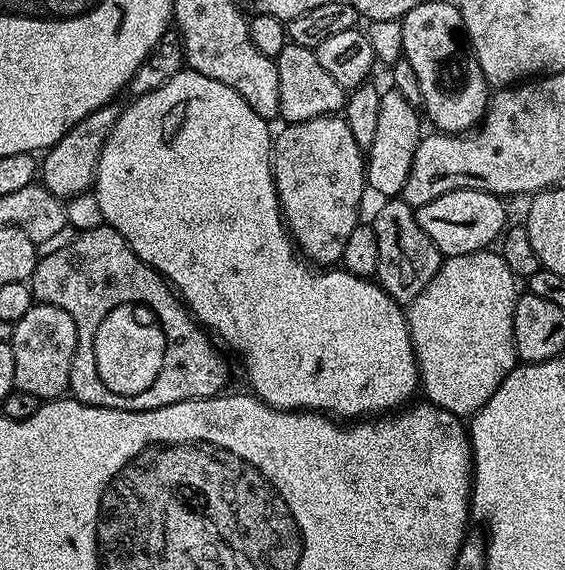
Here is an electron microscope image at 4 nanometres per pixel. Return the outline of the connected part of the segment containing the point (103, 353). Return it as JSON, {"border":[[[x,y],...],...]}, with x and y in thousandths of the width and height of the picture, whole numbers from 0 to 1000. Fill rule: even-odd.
{"border":[[[186,393],[165,404],[143,404],[135,419],[117,428],[117,435],[103,435],[103,442],[76,447],[64,461],[53,500],[58,525],[65,532],[80,530],[115,544],[142,540],[142,526],[149,526],[152,516],[170,512],[170,495],[184,488],[244,488],[241,498],[258,502],[255,509],[269,509],[269,540],[262,540],[269,544],[269,558],[258,558],[255,533],[244,530],[234,544],[227,540],[227,551],[219,551],[212,561],[209,551],[198,547],[173,589],[173,632],[181,635],[177,646],[184,667],[191,677],[198,674],[205,688],[216,681],[219,695],[212,695],[212,705],[223,709],[223,719],[271,719],[329,702],[379,698],[402,679],[396,675],[404,670],[404,642],[396,637],[395,625],[382,616],[384,602],[372,591],[370,581],[340,556],[340,549],[319,528],[319,518],[299,502],[297,493],[241,447],[202,398]],[[269,575],[287,589],[287,635],[269,667],[269,688],[234,698],[230,684],[223,691],[219,674],[212,677],[212,667],[219,670],[223,663],[216,660],[219,646],[212,635],[223,632],[227,642],[237,621],[251,621],[251,607],[269,600]]]}

